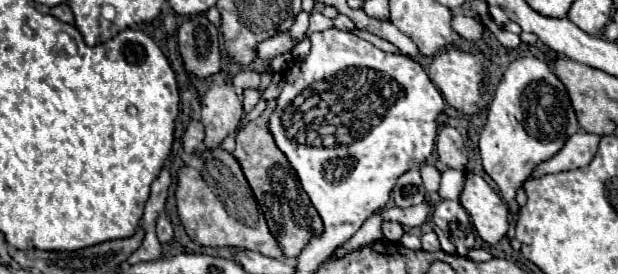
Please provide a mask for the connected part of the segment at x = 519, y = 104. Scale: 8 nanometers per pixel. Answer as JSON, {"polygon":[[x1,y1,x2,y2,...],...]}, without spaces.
{"polygon":[[520,58,508,66,496,86,488,118,480,134,480,158,484,172,496,182,502,200,508,204,512,222,518,222,516,190,530,178,532,170,550,160,564,142,578,132,578,120,564,84,554,76,548,62,538,58]]}

